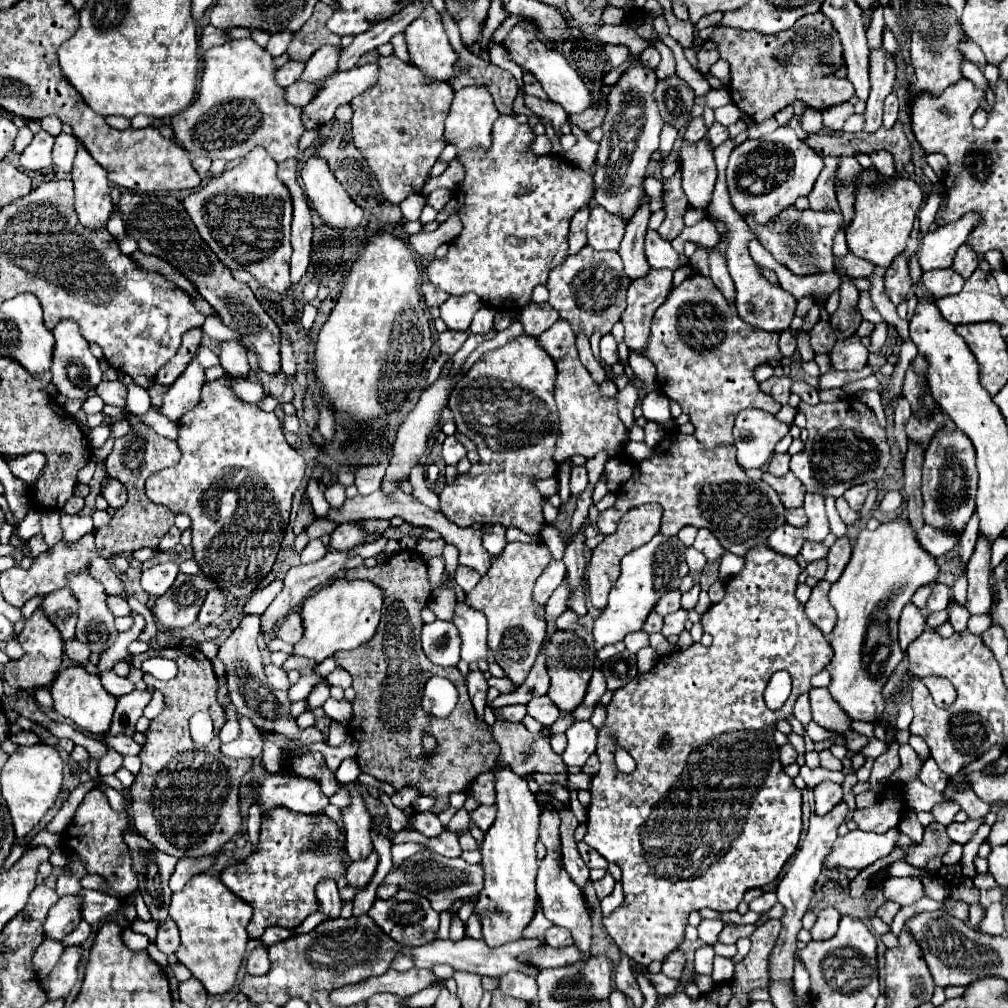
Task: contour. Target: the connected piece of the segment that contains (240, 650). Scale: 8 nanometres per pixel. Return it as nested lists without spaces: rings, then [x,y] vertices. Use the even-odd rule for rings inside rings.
[[[246,614],[242,618],[240,626],[236,630],[232,630],[232,634],[218,648],[218,660],[224,664],[226,682],[228,682],[234,706],[238,708],[238,712],[242,716],[250,718],[254,722],[254,726],[260,728],[260,730],[282,732],[284,736],[294,738],[294,740],[304,742],[304,744],[322,742],[320,730],[316,730],[316,728],[304,728],[304,730],[300,730],[296,726],[294,718],[290,718],[290,714],[288,714],[290,712],[288,694],[272,690],[270,684],[266,684],[262,656],[260,656],[260,650],[258,650],[258,644],[256,644],[258,634],[260,634],[260,616],[258,614]]]

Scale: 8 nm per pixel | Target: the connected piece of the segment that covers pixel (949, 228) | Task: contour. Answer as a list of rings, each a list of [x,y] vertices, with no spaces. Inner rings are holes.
[[[966,212],[960,220],[940,226],[936,232],[928,232],[922,240],[918,260],[922,270],[950,268],[956,250],[968,240],[972,230],[982,222],[978,212]]]

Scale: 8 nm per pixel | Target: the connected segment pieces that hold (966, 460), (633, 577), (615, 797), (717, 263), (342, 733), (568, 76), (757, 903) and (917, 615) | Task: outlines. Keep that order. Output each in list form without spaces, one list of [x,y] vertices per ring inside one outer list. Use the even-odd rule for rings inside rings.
[[[940,428],[930,446],[926,448],[926,460],[922,468],[922,496],[924,496],[924,520],[934,528],[952,528],[962,532],[974,512],[974,498],[978,490],[976,452],[970,438],[960,428],[954,432]]]
[[[658,532],[648,544],[640,546],[638,550],[632,550],[626,554],[620,562],[620,578],[610,590],[608,606],[602,610],[602,614],[594,622],[594,642],[596,650],[620,642],[628,632],[642,630],[642,624],[646,616],[654,610],[654,604],[670,590],[676,590],[682,582],[682,578],[690,572],[686,564],[686,546],[680,542],[678,536],[664,536]]]
[[[758,544],[758,548],[752,548],[744,558],[746,558],[744,570],[726,582],[724,600],[718,604],[712,604],[708,608],[708,612],[702,616],[704,632],[712,634],[712,638],[714,638],[712,644],[710,646],[694,644],[688,650],[674,650],[666,656],[660,656],[656,666],[650,672],[646,672],[640,678],[634,678],[630,684],[626,684],[624,688],[614,692],[610,704],[606,706],[606,710],[608,710],[606,724],[598,730],[596,754],[600,758],[600,770],[590,782],[592,802],[588,806],[588,822],[586,822],[588,832],[584,836],[584,842],[588,846],[592,846],[594,850],[598,850],[608,862],[614,862],[616,866],[620,866],[620,870],[622,870],[622,888],[624,888],[626,898],[624,898],[624,904],[620,908],[616,908],[604,920],[604,926],[606,926],[608,934],[612,936],[612,940],[618,944],[618,948],[640,966],[648,966],[654,960],[664,960],[670,952],[674,952],[682,944],[686,918],[692,910],[700,910],[700,908],[712,908],[716,912],[736,910],[736,906],[742,902],[744,892],[750,888],[762,888],[766,884],[772,884],[778,878],[786,860],[798,848],[800,830],[802,830],[802,794],[794,786],[792,778],[788,774],[784,774],[784,768],[778,760],[778,746],[774,742],[774,730],[776,730],[778,720],[786,720],[792,716],[796,698],[812,688],[810,678],[814,674],[818,674],[820,670],[824,670],[826,664],[832,660],[832,648],[830,648],[830,642],[824,638],[824,634],[804,614],[804,606],[794,596],[796,586],[798,586],[798,574],[802,572],[798,562],[790,556],[782,556],[782,554],[766,548],[766,544]],[[778,670],[786,670],[792,676],[792,694],[780,710],[770,710],[764,702],[764,690],[766,690],[766,684],[770,682],[772,674]],[[664,734],[668,734],[668,738],[670,738],[670,744],[666,748],[660,746],[660,740]],[[616,748],[624,748],[636,760],[636,764],[638,764],[636,772],[622,774],[616,768],[616,764],[614,764]]]
[[[716,250],[710,252],[710,278],[714,282],[716,288],[722,288],[722,294],[726,296],[728,302],[734,302],[734,282],[728,274],[728,268],[726,268],[726,258],[718,256]]]
[[[334,724],[334,728],[330,728],[330,736],[328,736],[327,743],[330,746],[340,746],[346,740],[346,728],[338,728],[338,724]]]
[[[514,26],[512,32],[510,32],[510,36],[504,42],[500,42],[500,44],[510,52],[512,60],[518,66],[522,66],[526,72],[530,72],[530,74],[536,76],[536,80],[542,84],[544,92],[548,94],[548,100],[560,104],[570,116],[572,114],[582,114],[592,104],[590,102],[590,90],[588,90],[588,86],[582,82],[582,78],[576,74],[576,70],[568,64],[568,60],[558,50],[546,46],[546,42],[538,40],[538,38],[540,36],[536,32],[528,32],[528,30],[520,28],[520,26]]]
[[[764,892],[760,898],[756,898],[756,900],[750,902],[750,910],[758,912],[758,914],[764,914],[764,912],[768,912],[776,902],[778,902],[778,900],[776,900],[776,894],[774,894],[774,892]]]
[[[906,604],[900,616],[900,648],[906,650],[908,644],[924,632],[924,628],[926,628],[924,614],[914,604]]]

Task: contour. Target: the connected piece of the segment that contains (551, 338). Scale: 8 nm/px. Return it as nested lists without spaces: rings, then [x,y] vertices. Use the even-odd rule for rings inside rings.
[[[562,318],[556,320],[546,332],[542,332],[536,338],[538,344],[556,362],[556,370],[558,370],[558,378],[556,378],[556,386],[554,386],[554,398],[556,398],[556,406],[558,406],[560,432],[562,432],[560,440],[558,440],[558,448],[554,452],[554,460],[558,464],[574,454],[592,458],[600,450],[608,450],[610,456],[620,456],[622,442],[626,436],[626,426],[618,418],[616,396],[608,398],[600,392],[600,386],[596,384],[596,380],[590,376],[590,372],[578,360],[574,338],[576,336],[574,336],[570,324],[566,324],[566,320],[562,320]]]

